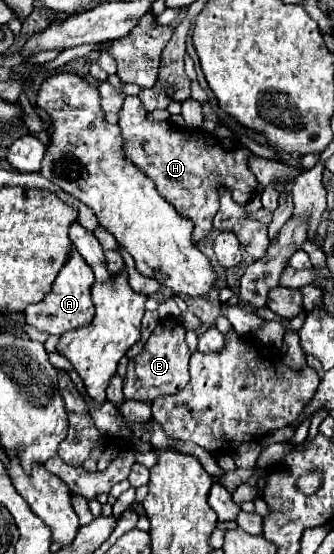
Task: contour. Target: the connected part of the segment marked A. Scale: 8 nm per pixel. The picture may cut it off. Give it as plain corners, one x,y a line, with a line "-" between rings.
72,248
70,258
66,260
62,270
58,272
50,294
46,294
46,298
42,302
30,304
24,310
26,322
30,326
34,326
36,330
56,334
56,336
60,336
60,334
64,334
68,330
74,330
74,328
90,324
92,316
94,316
94,304
90,300
90,286
92,284
94,284
94,272
86,264
86,260
76,252
76,248

